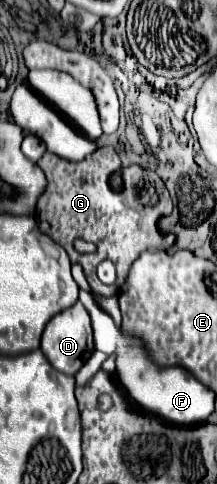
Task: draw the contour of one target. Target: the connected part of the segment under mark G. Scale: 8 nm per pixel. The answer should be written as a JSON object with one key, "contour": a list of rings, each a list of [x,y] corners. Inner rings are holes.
{"contour":[[[98,147],[92,155],[82,159],[82,163],[66,161],[58,155],[44,153],[38,159],[38,167],[46,175],[46,191],[40,195],[36,203],[36,215],[38,215],[38,227],[48,233],[58,245],[66,249],[72,263],[82,265],[84,275],[88,279],[88,285],[92,291],[96,291],[102,297],[112,297],[118,293],[122,283],[126,281],[126,275],[134,263],[134,259],[148,249],[160,249],[166,243],[166,237],[158,231],[158,219],[162,215],[172,213],[172,201],[156,201],[152,205],[146,205],[140,201],[140,183],[144,181],[144,169],[138,165],[126,167],[124,173],[124,189],[114,191],[108,183],[110,175],[120,169],[120,157],[114,151],[114,147]],[[76,237],[82,237],[96,245],[96,253],[82,255],[74,251],[72,241]],[[110,259],[116,265],[116,283],[104,285],[96,277],[96,267],[100,261]]]}

